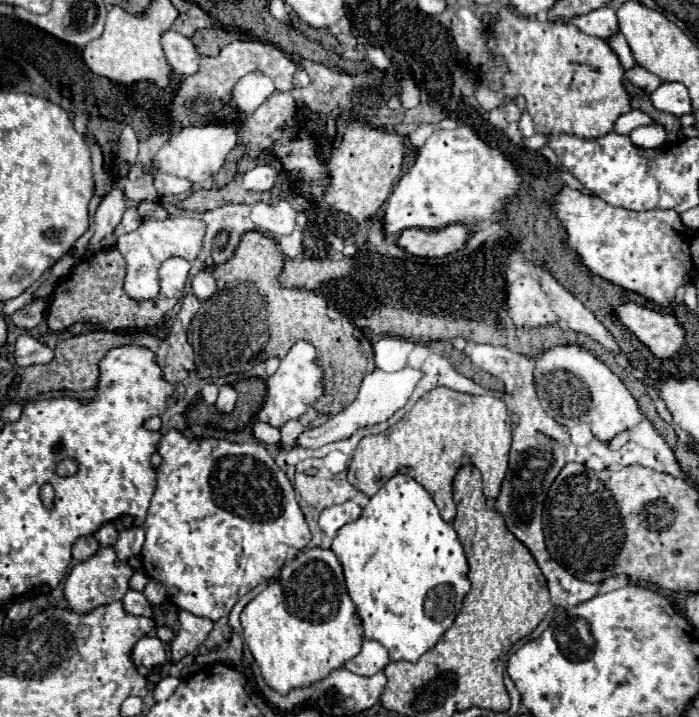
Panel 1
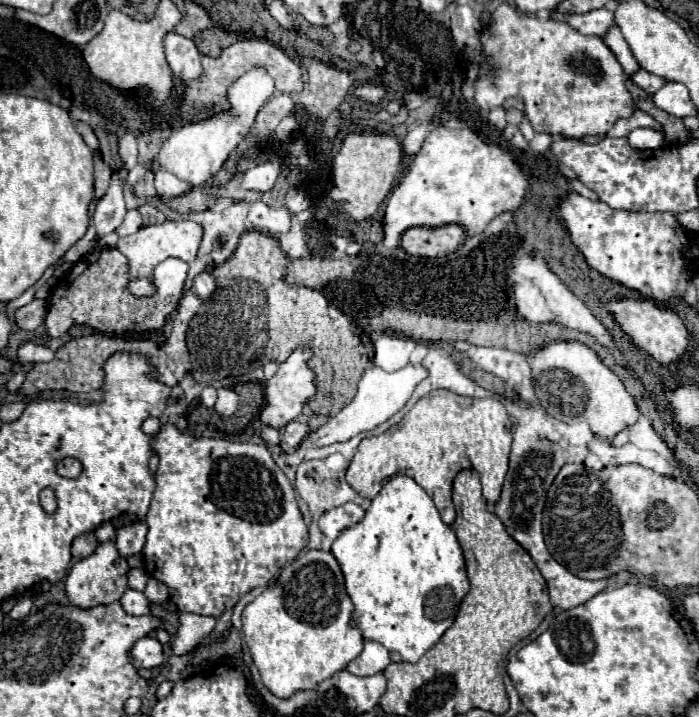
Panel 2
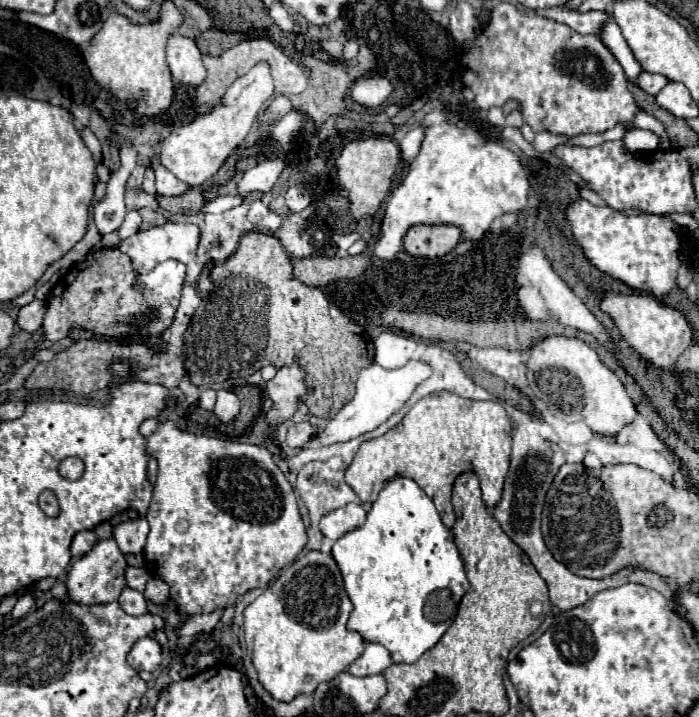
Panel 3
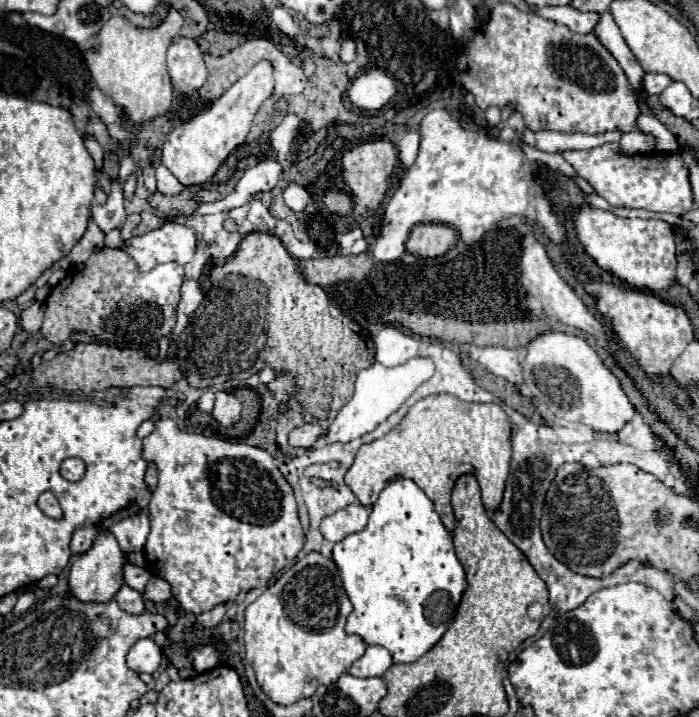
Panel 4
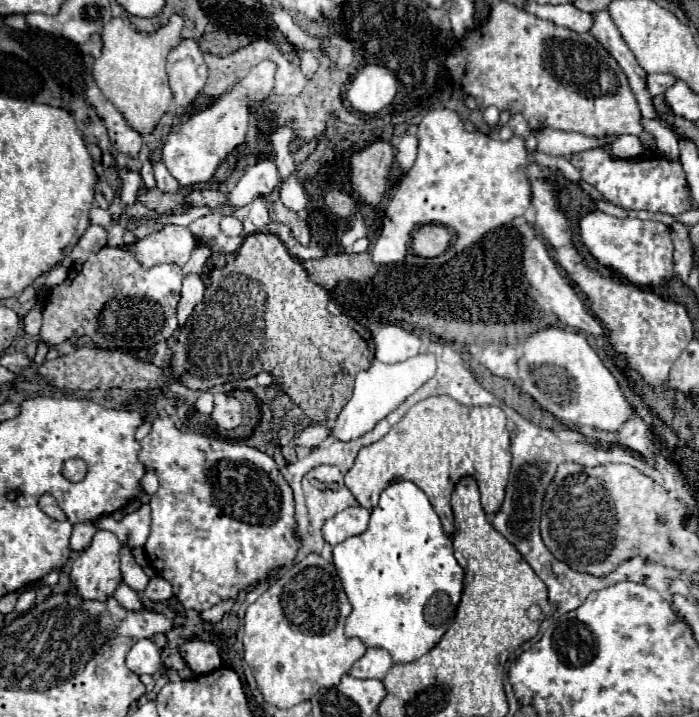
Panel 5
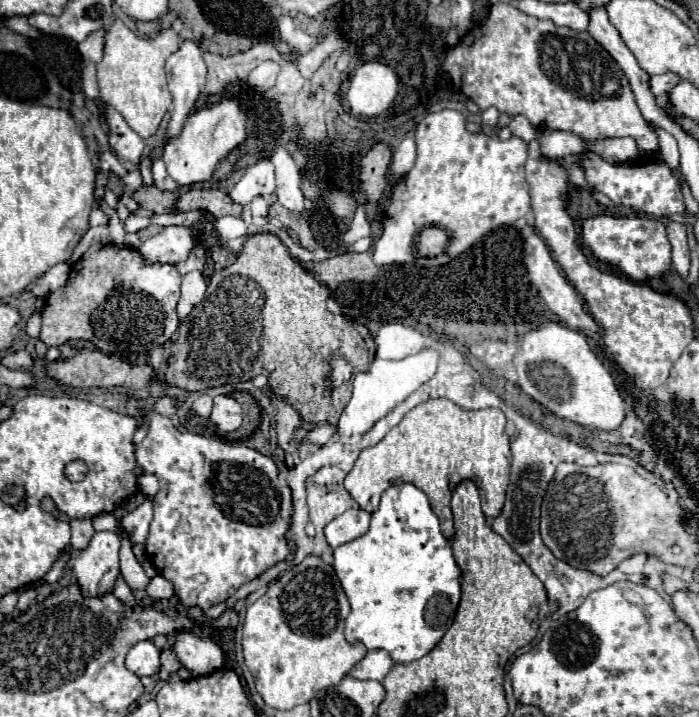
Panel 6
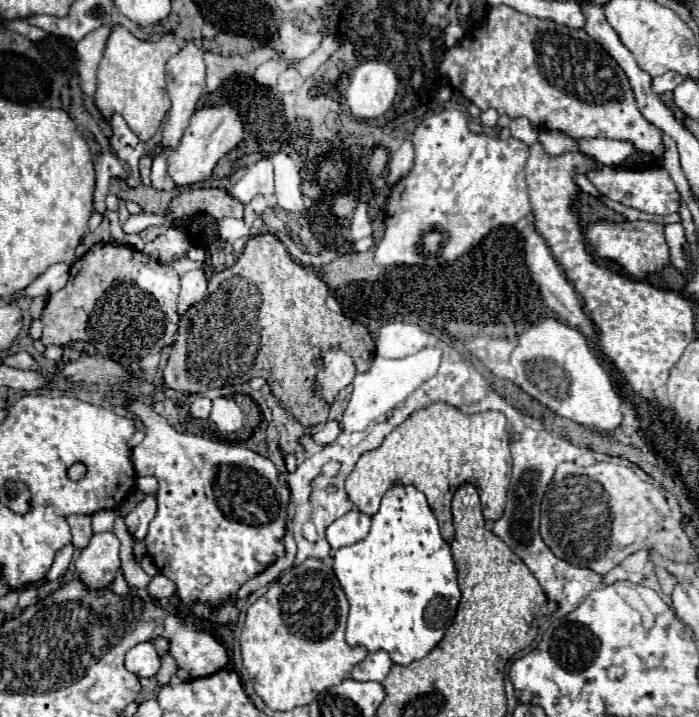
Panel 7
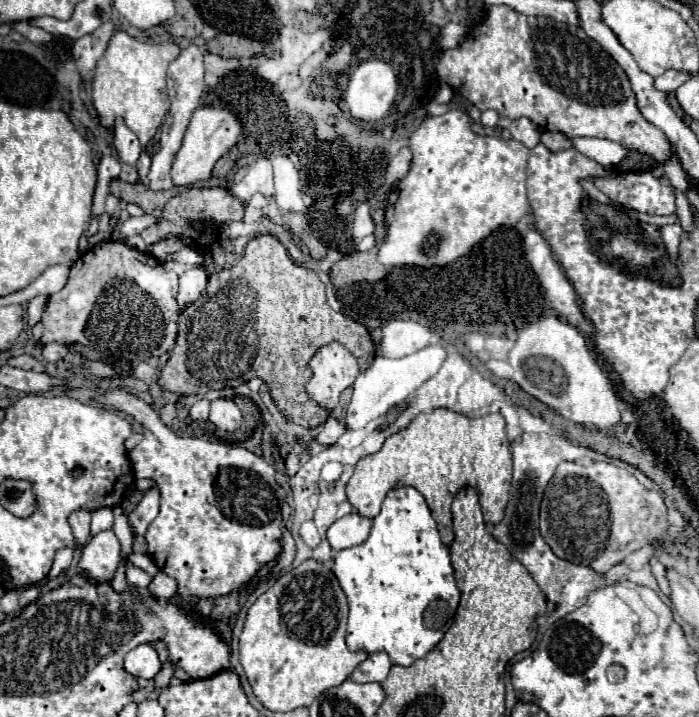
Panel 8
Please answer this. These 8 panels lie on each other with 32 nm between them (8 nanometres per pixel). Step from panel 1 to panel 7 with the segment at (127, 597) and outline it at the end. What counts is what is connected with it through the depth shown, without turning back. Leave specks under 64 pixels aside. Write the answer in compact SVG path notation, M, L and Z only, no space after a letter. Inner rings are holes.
M118 570L118 574L116 574L116 578L114 578L114 582L112 582L112 590L114 590L114 594L118 594L118 596L128 596L130 588L128 588L128 584L126 584L126 578L124 578L122 570Z

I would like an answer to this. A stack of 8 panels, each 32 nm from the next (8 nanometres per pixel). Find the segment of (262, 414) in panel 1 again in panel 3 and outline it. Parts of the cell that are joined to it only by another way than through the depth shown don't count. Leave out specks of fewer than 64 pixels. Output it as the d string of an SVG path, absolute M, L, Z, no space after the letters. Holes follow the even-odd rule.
M296 364L280 368L276 376L266 384L266 392L274 402L274 408L266 414L266 420L276 426L278 422L294 416L300 396L306 394L304 372Z

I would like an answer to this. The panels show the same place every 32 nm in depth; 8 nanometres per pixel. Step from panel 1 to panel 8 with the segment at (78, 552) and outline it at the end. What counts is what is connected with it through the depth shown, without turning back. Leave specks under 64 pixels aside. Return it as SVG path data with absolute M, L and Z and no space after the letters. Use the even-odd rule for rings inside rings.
M76 510L70 514L68 518L70 526L72 526L72 532L74 532L74 538L80 546L84 546L90 538L90 512L88 510Z

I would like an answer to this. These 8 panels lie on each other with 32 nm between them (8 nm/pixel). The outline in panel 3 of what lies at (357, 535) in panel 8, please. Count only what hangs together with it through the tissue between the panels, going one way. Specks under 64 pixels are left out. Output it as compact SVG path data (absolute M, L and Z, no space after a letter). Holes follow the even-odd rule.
M346 504L320 520L320 532L330 540L340 540L340 536L352 532L352 528L360 528L366 520L366 510L362 504Z

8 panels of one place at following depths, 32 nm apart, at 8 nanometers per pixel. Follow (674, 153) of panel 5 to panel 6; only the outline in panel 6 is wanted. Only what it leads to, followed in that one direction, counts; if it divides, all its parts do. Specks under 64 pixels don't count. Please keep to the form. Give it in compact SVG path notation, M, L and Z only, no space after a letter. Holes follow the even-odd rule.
M656 128L658 132L658 138L660 138L660 160L664 164L668 164L668 168L672 168L672 172L678 172L680 168L680 162L678 162L678 146L676 146L676 140L666 132L666 130L660 130Z

